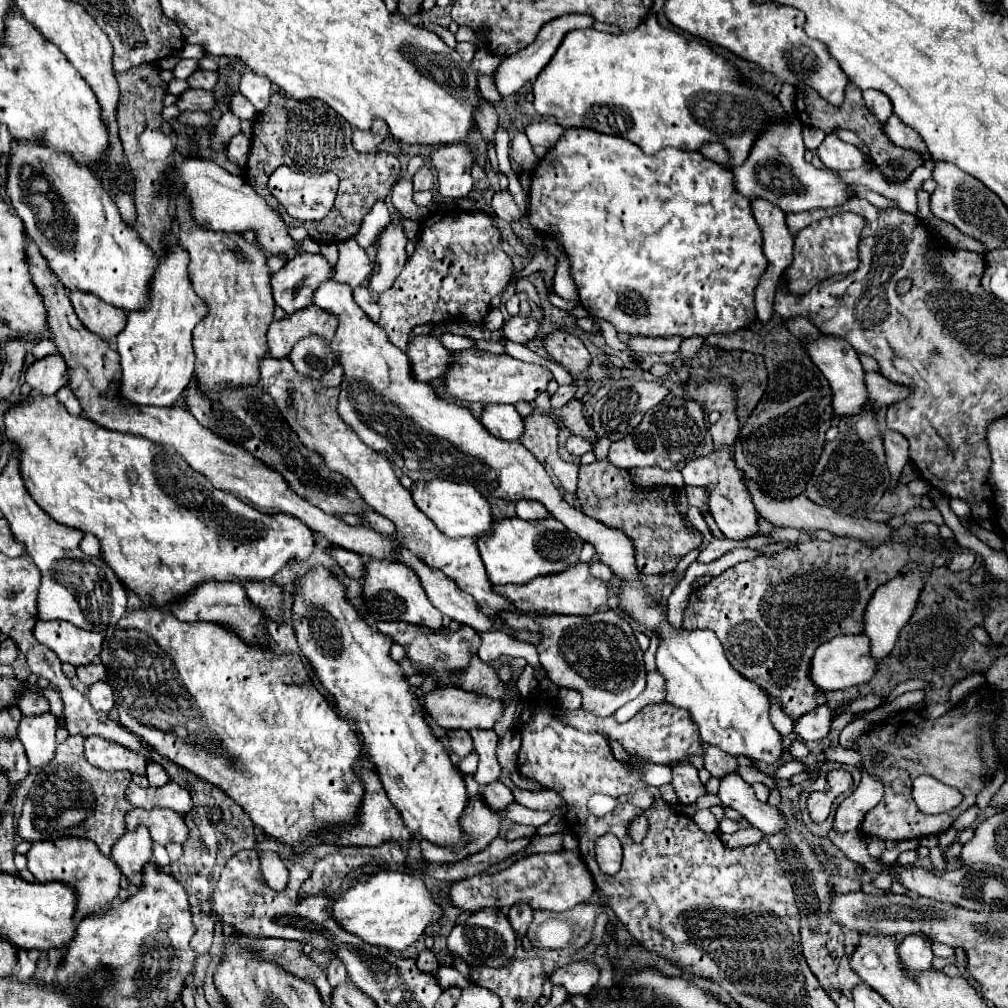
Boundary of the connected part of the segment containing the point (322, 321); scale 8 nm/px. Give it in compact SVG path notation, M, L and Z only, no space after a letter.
M310 305L308 309L300 309L300 313L290 315L282 321L272 321L268 329L268 347L274 359L284 359L294 343L304 337L318 335L324 339L326 345L332 343L336 333L336 317L326 313L318 305Z

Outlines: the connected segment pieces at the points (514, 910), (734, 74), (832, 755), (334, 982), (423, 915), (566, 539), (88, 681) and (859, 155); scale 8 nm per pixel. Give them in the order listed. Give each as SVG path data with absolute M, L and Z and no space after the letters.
M524 903L512 905L510 911L508 911L508 921L510 921L516 937L522 939L526 935L526 931L528 931L530 923L532 923L532 909L530 909L530 905L524 905Z
M652 13L634 29L620 35L596 29L570 31L546 69L536 77L532 89L534 109L540 115L556 117L558 125L564 129L580 127L624 137L636 143L646 155L654 155L664 147L696 151L708 141L724 141L724 145L732 149L734 167L742 165L748 157L756 135L764 129L764 125L778 115L786 115L778 99L744 85L740 73L708 45L662 27Z
M832 745L832 748L824 750L824 754L830 761L838 763L850 763L850 765L860 765L860 757L852 753L852 749L844 749L842 745Z
M330 955L330 963L328 963L328 967L326 967L326 973L328 973L328 983L330 983L332 987L338 987L338 985L342 985L344 981L348 981L346 969L344 969L344 965L340 963L340 957Z
M378 871L366 883L356 883L334 901L332 913L340 927L348 933L390 951L404 951L418 941L428 925L442 919L442 907L434 901L426 883L400 871Z
M520 517L496 521L494 535L478 541L480 557L494 585L524 585L536 577L566 571L568 567L578 563L582 545L584 543L580 541L580 537L576 537L576 533L572 531L566 531L564 525L560 525L560 521L556 521L554 517L542 521L524 521Z
M96 657L94 663L78 665L78 667L76 667L76 677L78 677L84 685L92 685L92 683L96 683L96 681L106 679L106 667L104 667L102 661Z
M826 135L822 145L818 147L818 157L824 163L824 167L838 171L838 169L858 169L866 163L864 153L850 145L840 141L836 135Z

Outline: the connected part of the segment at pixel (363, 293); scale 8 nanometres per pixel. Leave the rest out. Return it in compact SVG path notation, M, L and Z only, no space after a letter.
M358 285L358 287L354 289L354 301L360 305L360 309L362 309L372 321L380 319L380 307L378 307L376 297L370 293L368 287Z

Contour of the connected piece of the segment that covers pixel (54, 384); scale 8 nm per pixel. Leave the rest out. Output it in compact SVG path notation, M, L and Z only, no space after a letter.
M58 353L36 359L26 371L26 383L38 393L52 395L68 383L68 365Z

